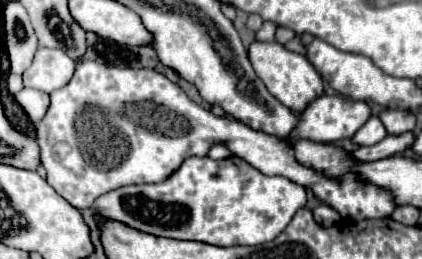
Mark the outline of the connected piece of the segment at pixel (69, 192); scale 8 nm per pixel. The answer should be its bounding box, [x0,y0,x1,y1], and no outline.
[36,61,396,219]

